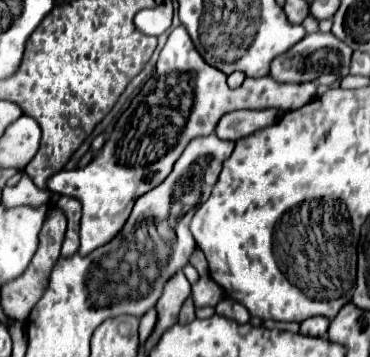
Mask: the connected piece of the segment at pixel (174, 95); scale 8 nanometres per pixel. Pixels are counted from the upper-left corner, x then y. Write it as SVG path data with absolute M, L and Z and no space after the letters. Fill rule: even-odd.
M184 26L174 28L166 40L166 46L160 52L160 58L156 64L156 74L140 88L140 92L132 98L130 106L120 114L120 120L114 124L114 130L106 138L102 150L92 158L92 162L88 166L84 166L80 170L72 170L72 172L58 172L48 180L48 190L72 196L82 204L82 228L80 228L78 254L80 256L90 254L98 246L104 246L104 242L110 242L116 236L116 232L122 230L124 222L128 220L128 214L130 214L136 198L142 196L144 192L152 190L154 186L158 186L172 172L176 158L180 158L180 154L184 152L188 142L196 136L206 136L206 134L214 132L218 120L224 114L234 112L234 110L264 110L264 108L278 108L282 112L288 112L288 110L296 110L296 108L308 104L312 98L316 98L316 82L280 84L270 76L246 78L240 88L236 88L236 90L228 88L226 74L220 74L220 70L208 66L200 58L188 32L184 30ZM180 114L188 114L188 118L184 120L182 126L178 126Z

